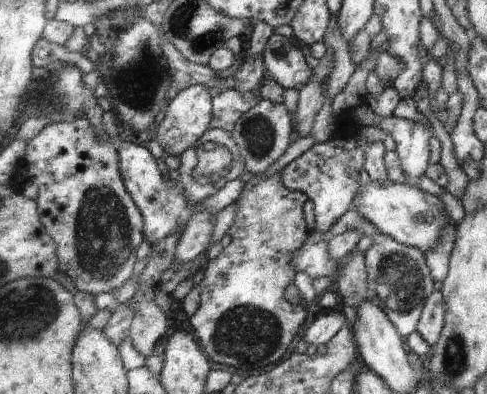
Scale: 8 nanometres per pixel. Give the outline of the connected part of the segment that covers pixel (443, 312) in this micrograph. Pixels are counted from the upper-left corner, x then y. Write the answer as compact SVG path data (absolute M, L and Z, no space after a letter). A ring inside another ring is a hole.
M436 290L426 301L419 323L419 332L428 343L435 347L440 343L447 324L448 306L443 290Z

